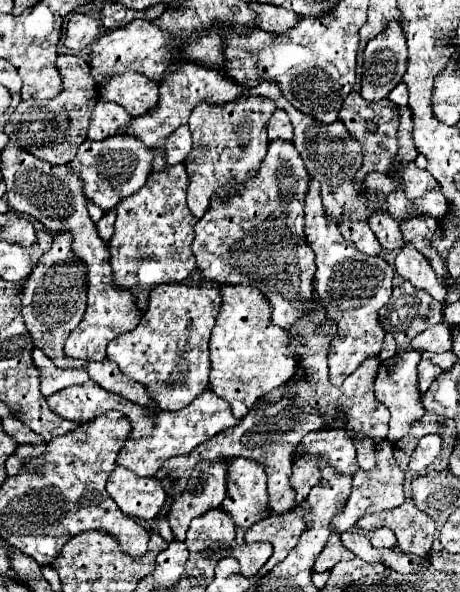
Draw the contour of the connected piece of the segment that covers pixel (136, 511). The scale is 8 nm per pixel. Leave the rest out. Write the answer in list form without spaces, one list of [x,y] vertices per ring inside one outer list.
[[[122,466],[114,468],[106,490],[124,514],[142,520],[156,518],[166,498],[156,478],[140,478]]]

